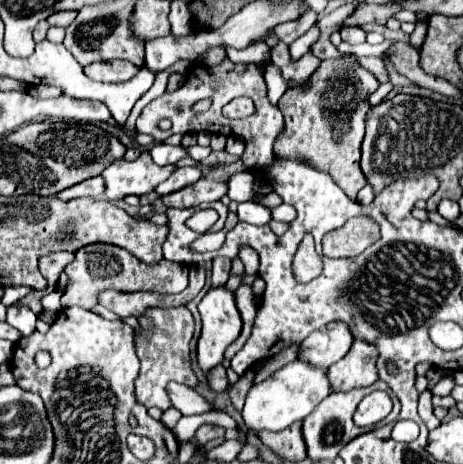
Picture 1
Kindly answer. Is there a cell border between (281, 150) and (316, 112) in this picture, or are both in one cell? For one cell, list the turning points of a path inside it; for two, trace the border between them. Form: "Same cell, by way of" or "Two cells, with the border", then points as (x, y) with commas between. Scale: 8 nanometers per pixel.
Same cell, by way of (305, 123), (310, 111)

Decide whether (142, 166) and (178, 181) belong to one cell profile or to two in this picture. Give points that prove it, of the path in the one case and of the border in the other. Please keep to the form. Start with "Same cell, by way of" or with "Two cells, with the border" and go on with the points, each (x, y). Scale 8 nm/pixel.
Two cells, with the border (155, 191), (156, 186), (159, 186), (162, 182), (164, 182), (164, 180), (167, 180), (169, 177), (171, 177), (171, 175), (175, 173), (177, 168)

